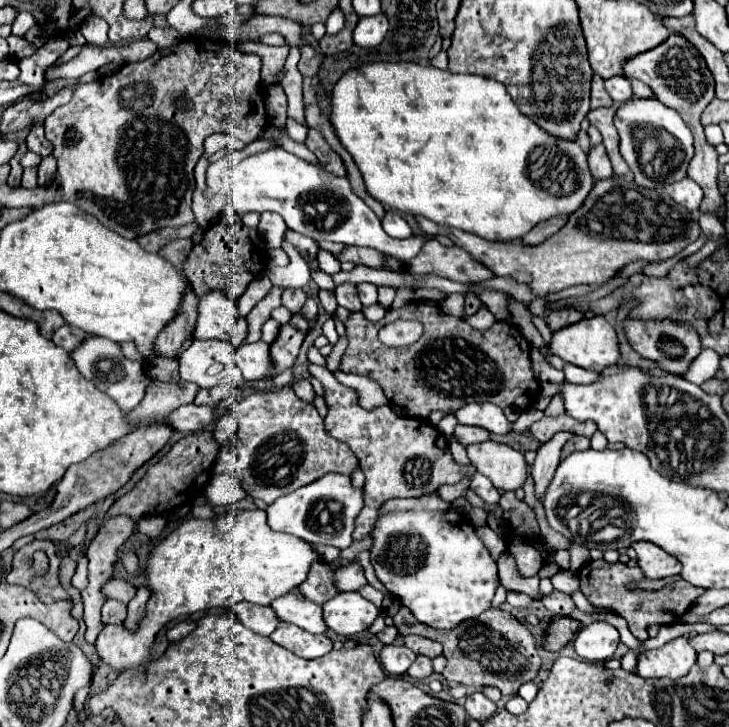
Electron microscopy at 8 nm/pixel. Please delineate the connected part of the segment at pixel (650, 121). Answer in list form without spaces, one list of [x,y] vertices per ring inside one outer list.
[[[631,97],[619,103],[613,123],[619,131],[619,147],[625,163],[633,173],[633,181],[647,189],[663,189],[687,177],[687,165],[693,157],[693,137],[681,115],[665,103]]]

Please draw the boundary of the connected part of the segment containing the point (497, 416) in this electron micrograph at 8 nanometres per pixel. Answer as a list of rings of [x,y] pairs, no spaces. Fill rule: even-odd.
[[[467,403],[461,409],[453,411],[461,425],[479,425],[495,435],[511,431],[511,423],[505,419],[503,411],[493,403]]]

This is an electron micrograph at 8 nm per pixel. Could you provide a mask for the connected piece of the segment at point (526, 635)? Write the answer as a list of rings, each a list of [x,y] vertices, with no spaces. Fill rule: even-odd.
[[[401,607],[399,613],[393,617],[395,627],[401,635],[421,635],[435,639],[443,645],[443,655],[447,657],[447,667],[443,677],[449,683],[485,687],[493,685],[503,695],[515,695],[521,683],[533,681],[541,667],[541,659],[535,651],[535,639],[529,629],[513,617],[509,611],[499,607],[491,607],[479,615],[479,621],[463,621],[453,629],[435,629],[429,627],[413,617],[407,607]]]

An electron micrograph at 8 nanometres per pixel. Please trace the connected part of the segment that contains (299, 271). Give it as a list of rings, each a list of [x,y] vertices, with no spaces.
[[[285,251],[285,253],[291,259],[289,267],[269,269],[269,273],[267,273],[273,287],[305,287],[311,281],[309,267],[305,265],[305,261],[301,259],[301,255],[297,251]]]

